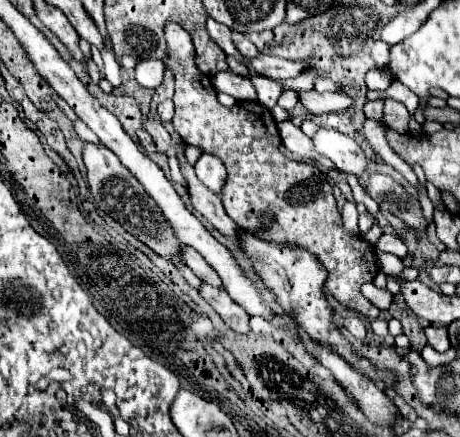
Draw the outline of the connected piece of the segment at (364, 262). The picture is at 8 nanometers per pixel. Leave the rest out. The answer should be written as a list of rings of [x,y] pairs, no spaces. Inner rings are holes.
[[[177,22],[165,24],[165,40],[167,56],[163,64],[175,76],[175,132],[185,144],[197,146],[201,152],[213,154],[225,164],[227,182],[221,194],[225,212],[243,232],[279,246],[299,246],[315,254],[327,270],[325,290],[337,302],[375,320],[379,308],[359,292],[361,284],[371,282],[379,272],[373,248],[361,236],[349,236],[343,230],[331,184],[317,166],[295,162],[279,152],[279,132],[267,108],[257,102],[237,102],[233,108],[225,108],[217,102],[209,76],[201,74],[195,64],[191,36]]]

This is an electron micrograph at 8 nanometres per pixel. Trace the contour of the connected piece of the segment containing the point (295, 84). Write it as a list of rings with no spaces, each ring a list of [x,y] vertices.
[[[307,70],[296,78],[280,80],[285,89],[298,91],[309,91],[314,89],[314,80],[317,76],[325,76],[322,72],[316,70]]]

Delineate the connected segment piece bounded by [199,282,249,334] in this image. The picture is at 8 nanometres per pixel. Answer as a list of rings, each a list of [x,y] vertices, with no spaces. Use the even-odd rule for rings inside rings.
[[[203,282],[203,284],[199,286],[199,294],[205,298],[205,302],[209,302],[209,304],[215,308],[215,312],[223,318],[223,322],[225,322],[231,330],[241,332],[241,334],[249,332],[249,318],[247,318],[245,310],[241,310],[241,306],[237,306],[237,304],[229,298],[229,294],[225,294],[223,288],[215,288],[215,286]]]

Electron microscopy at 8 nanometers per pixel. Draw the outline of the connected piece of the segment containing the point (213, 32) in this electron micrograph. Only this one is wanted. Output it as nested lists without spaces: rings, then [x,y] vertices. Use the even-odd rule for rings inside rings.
[[[207,18],[205,20],[205,28],[209,32],[209,36],[213,38],[213,42],[217,46],[221,46],[221,50],[227,54],[227,56],[235,56],[237,60],[241,60],[241,54],[237,52],[237,48],[233,46],[231,42],[231,30],[227,26],[221,26],[219,22],[215,22],[213,18]]]

